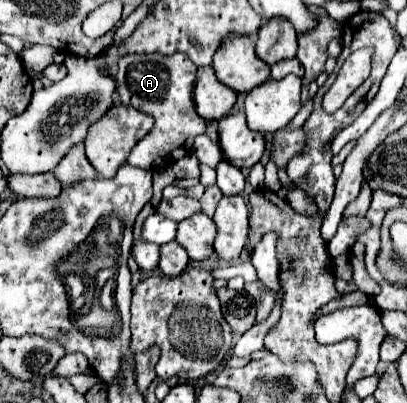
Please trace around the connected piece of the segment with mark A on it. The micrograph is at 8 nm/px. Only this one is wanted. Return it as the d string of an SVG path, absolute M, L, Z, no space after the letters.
M124 54L114 74L118 96L124 106L132 106L154 118L154 128L144 136L128 156L128 164L138 168L154 168L158 160L176 162L192 152L194 138L204 134L206 122L196 114L192 102L196 66L186 54Z

